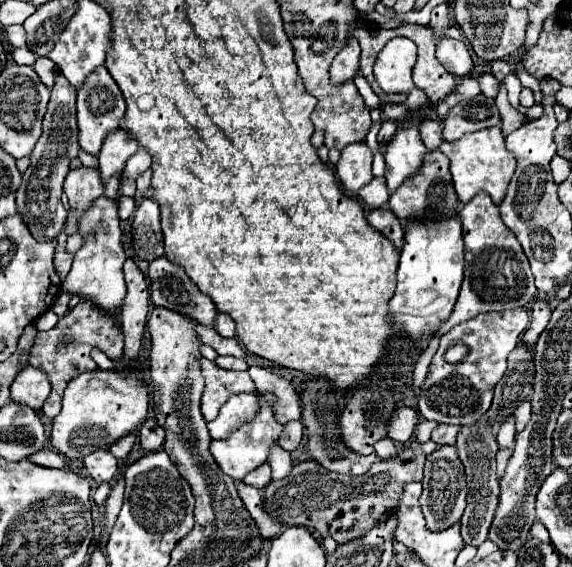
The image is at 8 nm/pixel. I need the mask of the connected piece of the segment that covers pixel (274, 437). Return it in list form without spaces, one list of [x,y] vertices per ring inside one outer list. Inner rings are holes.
[[[260,398],[260,406],[262,406],[262,410],[256,414],[256,418],[252,422],[246,422],[236,432],[232,432],[232,436],[228,436],[224,440],[212,440],[210,442],[210,454],[214,456],[214,460],[218,462],[222,472],[234,480],[242,480],[248,472],[256,470],[258,466],[262,466],[266,462],[270,446],[278,442],[278,436],[284,428],[282,424],[276,422],[276,418],[272,414],[272,406],[264,398]]]

